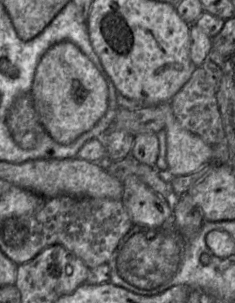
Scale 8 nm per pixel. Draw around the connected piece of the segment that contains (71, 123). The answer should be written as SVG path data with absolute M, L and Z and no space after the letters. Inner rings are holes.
M72 42L53 45L36 69L31 95L45 131L62 145L71 144L92 129L108 107L108 87L93 62Z

